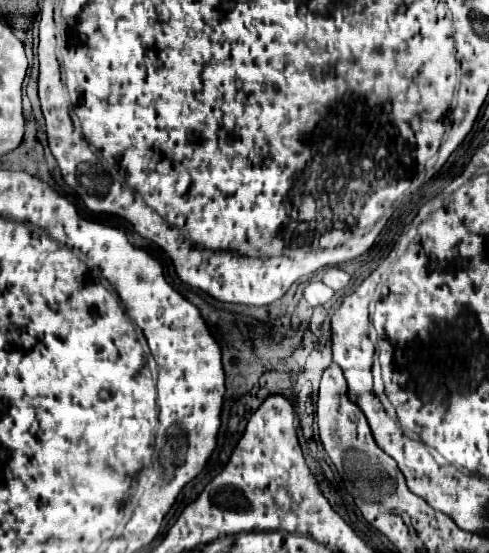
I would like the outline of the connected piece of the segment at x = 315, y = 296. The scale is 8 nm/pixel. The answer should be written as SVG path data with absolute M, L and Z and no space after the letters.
M313 280L313 282L309 282L309 284L305 286L303 294L305 294L305 300L307 300L311 306L323 306L323 304L329 302L329 298L333 296L333 290L327 288L323 282Z

